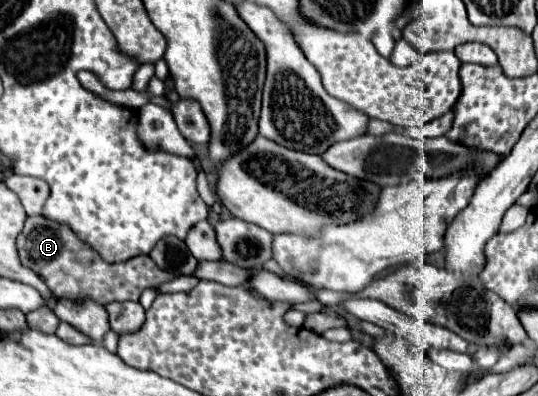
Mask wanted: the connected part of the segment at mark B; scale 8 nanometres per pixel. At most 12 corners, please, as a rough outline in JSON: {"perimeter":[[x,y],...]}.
{"perimeter":[[27,217],[21,263],[57,299],[137,301],[173,279],[149,255],[113,265],[67,225]]}

